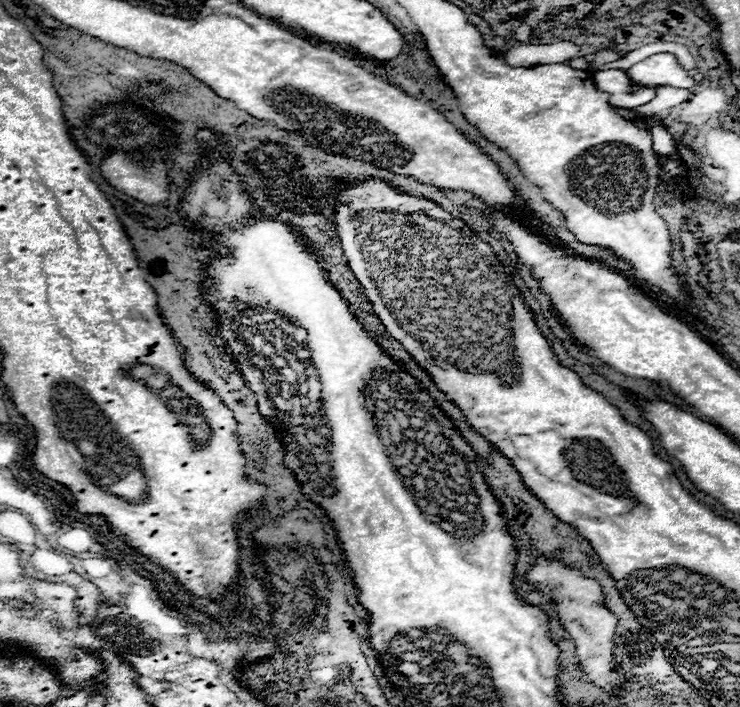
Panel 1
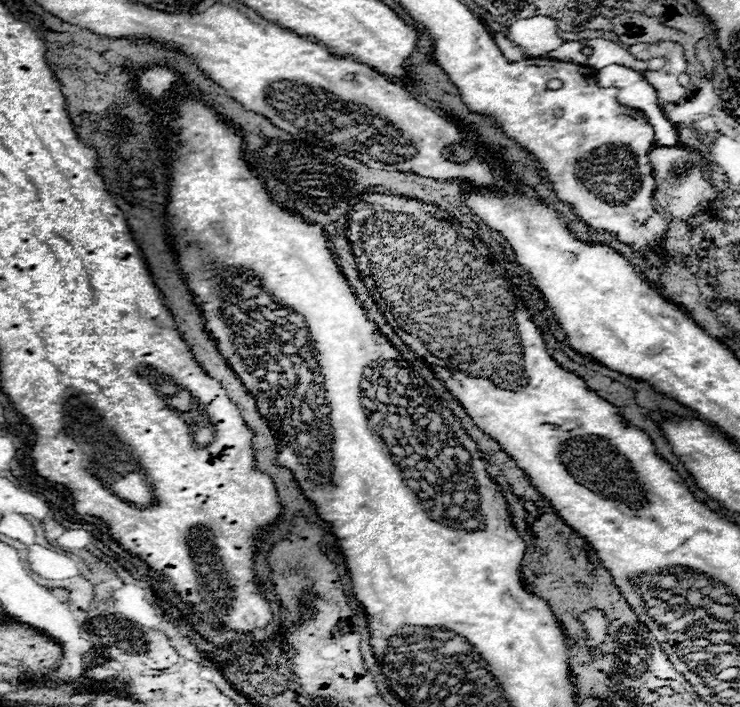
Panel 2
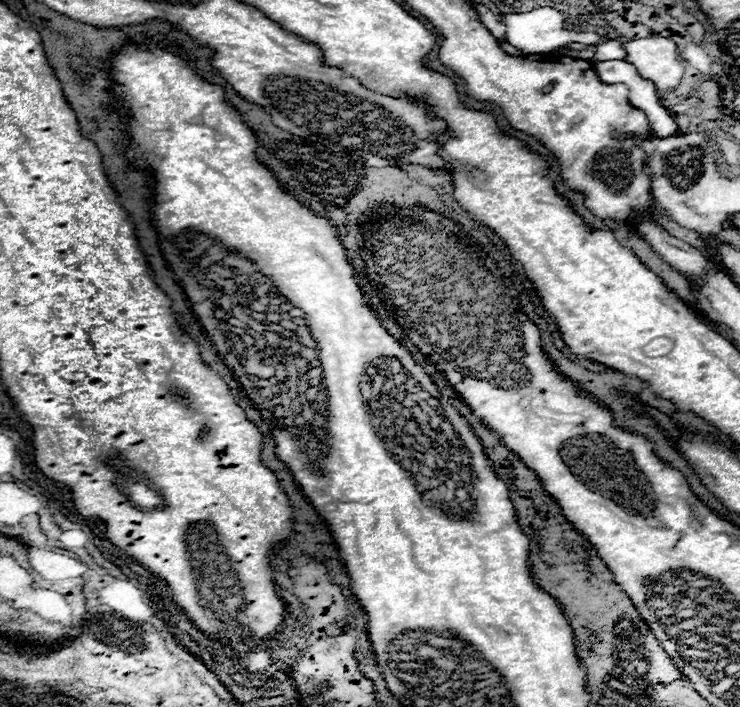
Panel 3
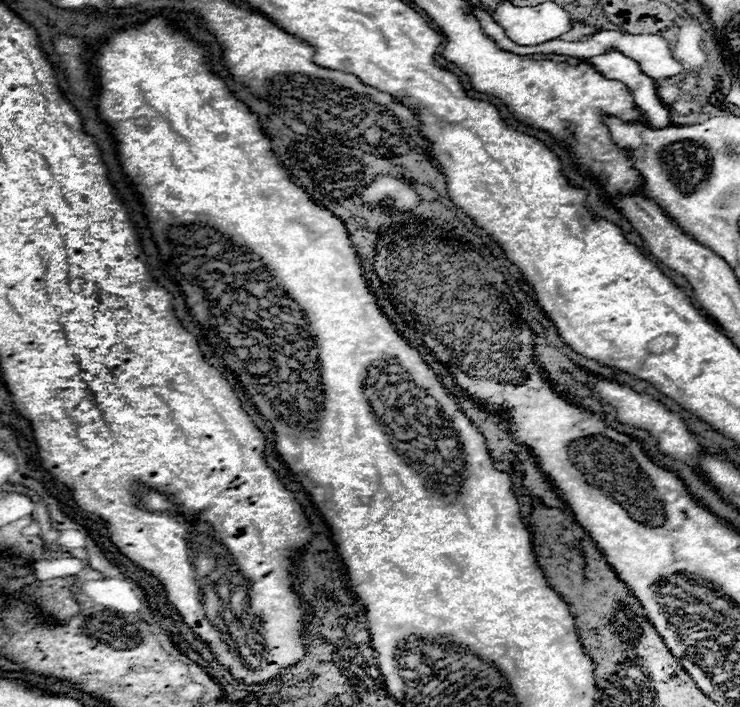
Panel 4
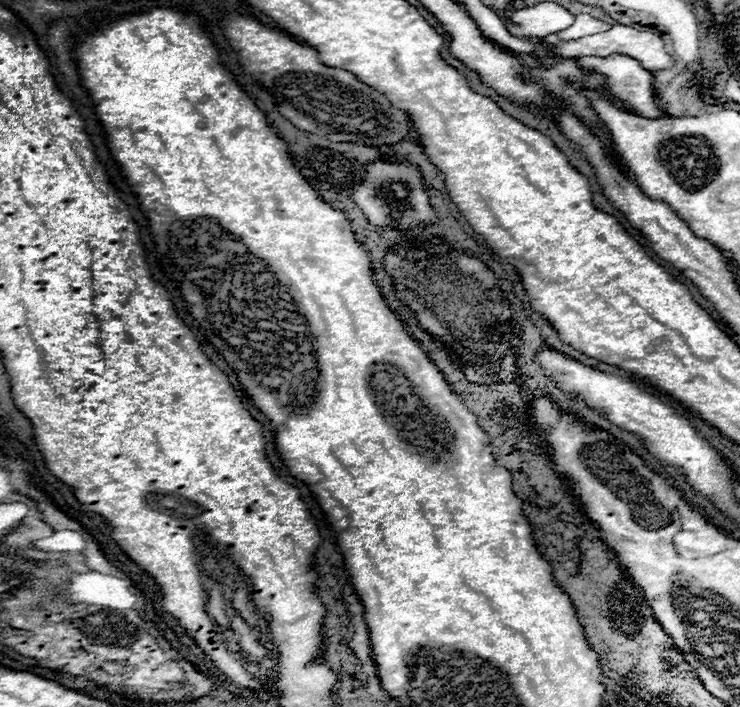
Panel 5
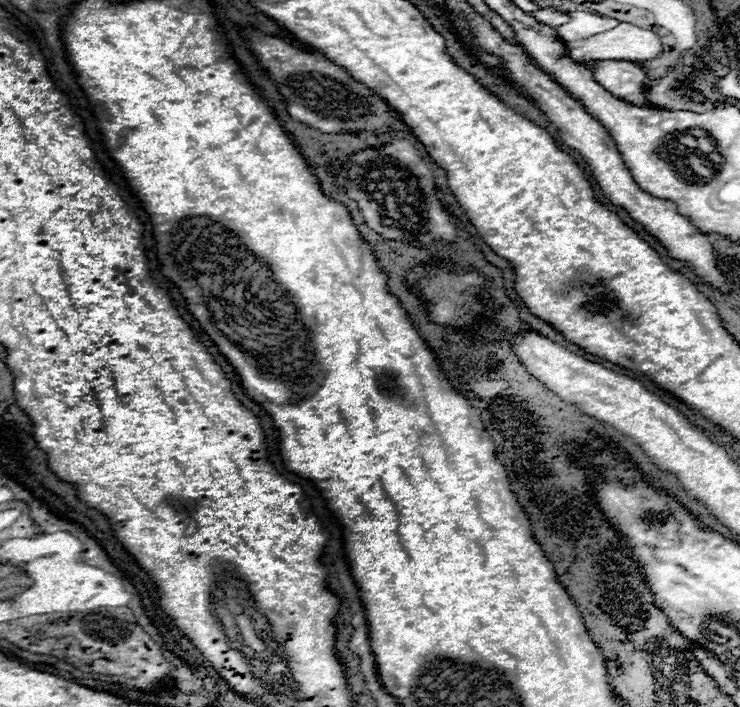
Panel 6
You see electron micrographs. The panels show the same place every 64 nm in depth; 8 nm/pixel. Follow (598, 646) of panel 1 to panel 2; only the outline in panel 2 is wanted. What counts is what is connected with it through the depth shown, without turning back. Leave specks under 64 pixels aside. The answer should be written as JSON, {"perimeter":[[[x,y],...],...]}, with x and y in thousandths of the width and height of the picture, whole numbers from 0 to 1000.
{"perimeter":[[[797,863],[797,866],[789,866],[784,871],[792,894],[795,894],[795,905],[800,905],[800,914],[811,914],[816,900],[819,900],[819,874],[814,866],[805,866],[805,863]]]}

